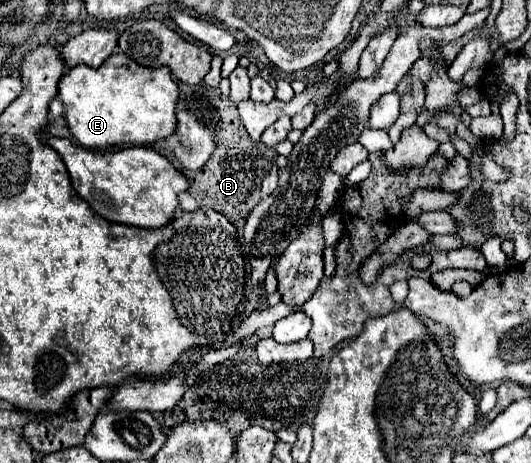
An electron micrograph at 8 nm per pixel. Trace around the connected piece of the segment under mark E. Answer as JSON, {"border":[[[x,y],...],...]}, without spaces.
{"border":[[[113,53],[99,69],[77,65],[61,81],[57,97],[65,105],[65,119],[73,137],[89,149],[129,147],[153,143],[175,131],[177,85],[167,67],[139,67],[127,55]]]}

